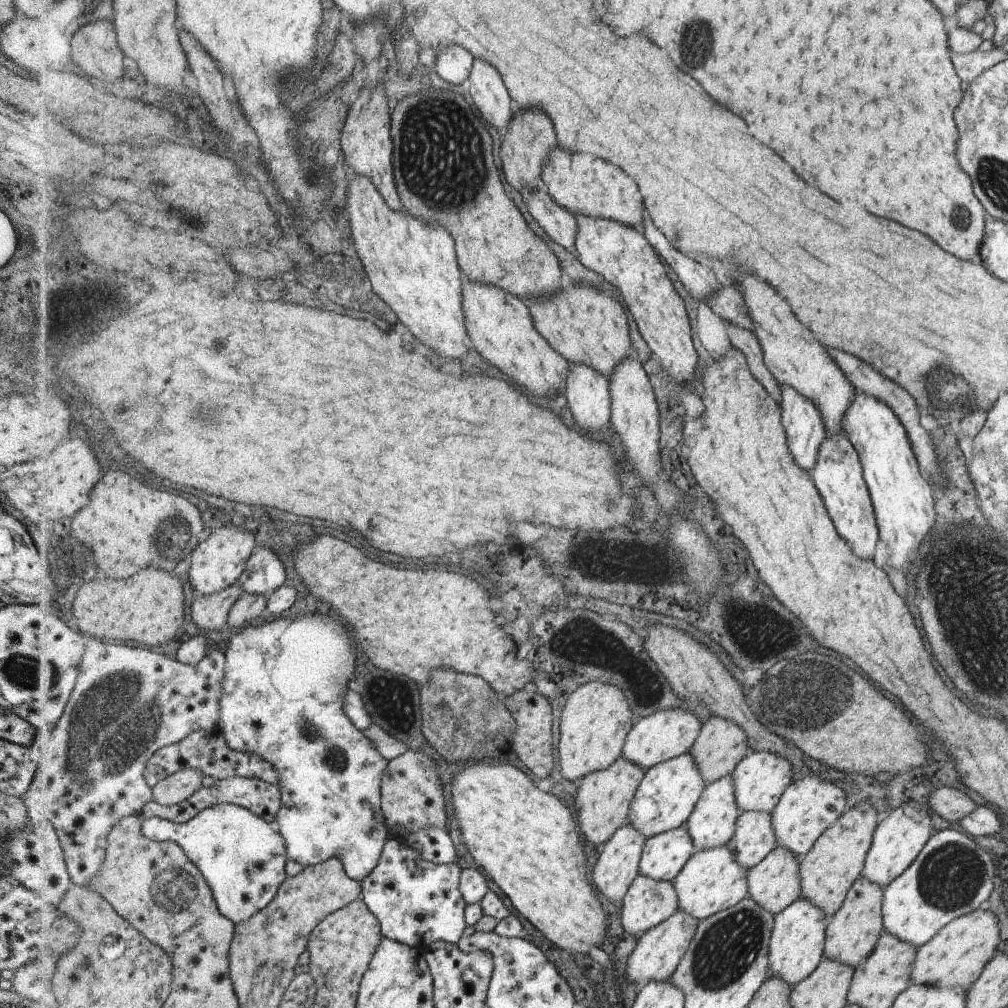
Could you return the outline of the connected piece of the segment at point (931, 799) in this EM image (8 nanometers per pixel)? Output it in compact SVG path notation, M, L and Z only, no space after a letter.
M949 787L930 788L927 802L937 816L949 823L959 822L963 816L971 814L974 807L977 807L964 792Z

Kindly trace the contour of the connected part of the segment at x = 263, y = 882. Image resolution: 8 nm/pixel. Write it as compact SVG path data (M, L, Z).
M227 803L205 809L187 822L177 824L177 822L171 822L169 818L153 817L142 821L141 827L143 834L151 840L176 842L182 846L195 866L203 872L213 891L219 910L233 922L242 923L253 918L255 914L274 901L279 888L289 875L286 866L290 858L283 835L276 824L268 823L266 819L257 818L257 816L244 806Z

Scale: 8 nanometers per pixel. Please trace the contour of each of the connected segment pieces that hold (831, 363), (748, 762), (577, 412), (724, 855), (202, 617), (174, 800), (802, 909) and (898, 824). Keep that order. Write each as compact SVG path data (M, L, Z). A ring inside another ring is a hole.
M741 274L741 284L755 326L753 331L761 343L765 364L769 370L781 385L787 384L795 388L799 394L803 394L805 398L817 404L817 408L823 414L829 435L844 430L843 418L855 398L857 389L851 384L847 375L843 374L834 358L831 358L822 342L819 342L819 339L795 318L791 306L773 286L769 286L759 276L745 276L745 274Z
M751 751L743 762L739 762L733 773L735 788L737 788L737 802L743 811L772 812L782 800L783 794L795 781L795 770L791 760L781 758L773 752Z
M569 364L565 395L576 422L588 432L606 432L611 424L610 379L587 364Z
M728 844L697 851L673 881L679 896L680 910L703 921L735 906L750 894L748 876L749 871L737 862L737 856L731 852Z
M236 584L219 590L213 594L195 594L195 599L190 606L190 616L192 622L203 630L213 630L213 632L224 631L228 626L231 610L244 590L241 584Z
M195 768L182 769L151 788L153 800L168 808L180 805L201 790L205 774Z
M805 896L775 917L770 946L771 976L779 976L794 988L818 969L825 958L827 914Z
M913 800L900 804L878 825L873 846L867 855L860 878L867 878L882 888L886 887L914 861L926 842L930 840L929 834L931 834L931 824L925 806Z

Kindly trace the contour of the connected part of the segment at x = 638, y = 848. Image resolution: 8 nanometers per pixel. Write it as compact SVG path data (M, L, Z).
M629 821L603 846L603 851L596 861L593 880L595 880L595 888L608 899L611 905L622 903L627 891L640 875L640 862L646 842L647 836L643 836Z

